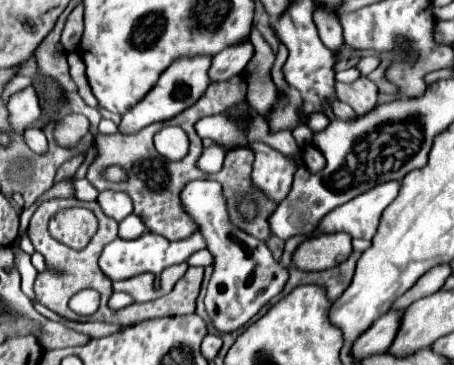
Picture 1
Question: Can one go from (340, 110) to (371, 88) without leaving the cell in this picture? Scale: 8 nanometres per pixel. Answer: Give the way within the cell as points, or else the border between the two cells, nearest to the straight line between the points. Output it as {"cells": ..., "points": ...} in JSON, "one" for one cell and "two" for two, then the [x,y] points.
{"cells":"two","points":[[335,97],[338,97],[343,103],[349,104],[357,115]]}

